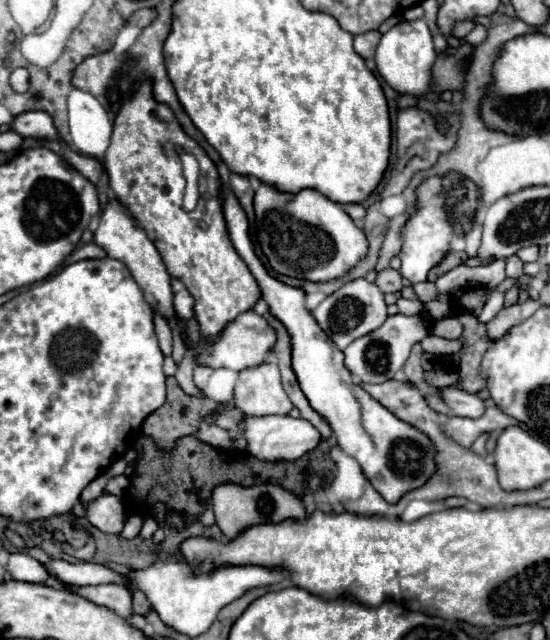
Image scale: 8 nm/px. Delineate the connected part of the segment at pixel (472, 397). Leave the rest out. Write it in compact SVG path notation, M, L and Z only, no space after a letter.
M445 388L443 400L451 408L453 416L465 418L479 418L485 414L485 402L477 394L467 394L457 388Z

